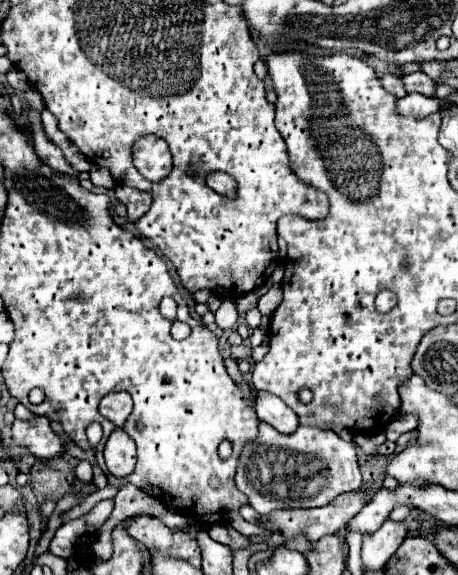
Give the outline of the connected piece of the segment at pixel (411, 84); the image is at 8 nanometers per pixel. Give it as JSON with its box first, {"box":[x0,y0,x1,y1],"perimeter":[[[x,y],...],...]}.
{"box":[402,72,436,96],"perimeter":[[[412,72],[402,78],[406,92],[418,92],[422,96],[432,96],[436,90],[436,84],[424,74],[424,72]]]}

